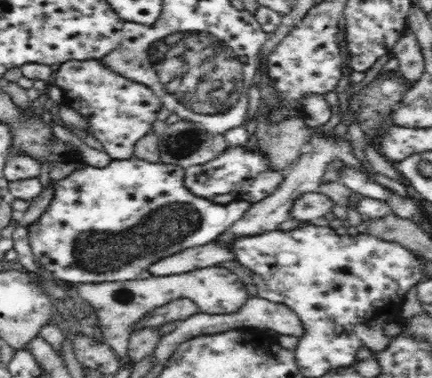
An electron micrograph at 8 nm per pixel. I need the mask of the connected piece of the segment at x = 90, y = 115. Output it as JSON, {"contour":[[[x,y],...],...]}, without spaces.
{"contour":[[[99,59],[67,61],[60,64],[57,76],[55,76],[55,84],[62,89],[65,104],[85,119],[89,125],[89,134],[101,142],[104,152],[115,162],[134,157],[137,142],[151,132],[151,127],[162,108],[162,101],[147,86],[112,72],[109,67],[99,62]]]}

